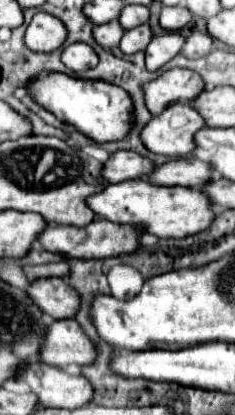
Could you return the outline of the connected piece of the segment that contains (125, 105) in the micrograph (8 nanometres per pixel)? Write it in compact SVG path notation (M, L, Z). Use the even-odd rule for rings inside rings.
M45 73L33 79L27 87L33 91L33 99L55 113L61 123L75 127L95 143L121 141L133 127L133 101L129 93L117 85L105 81L85 81L63 73Z

